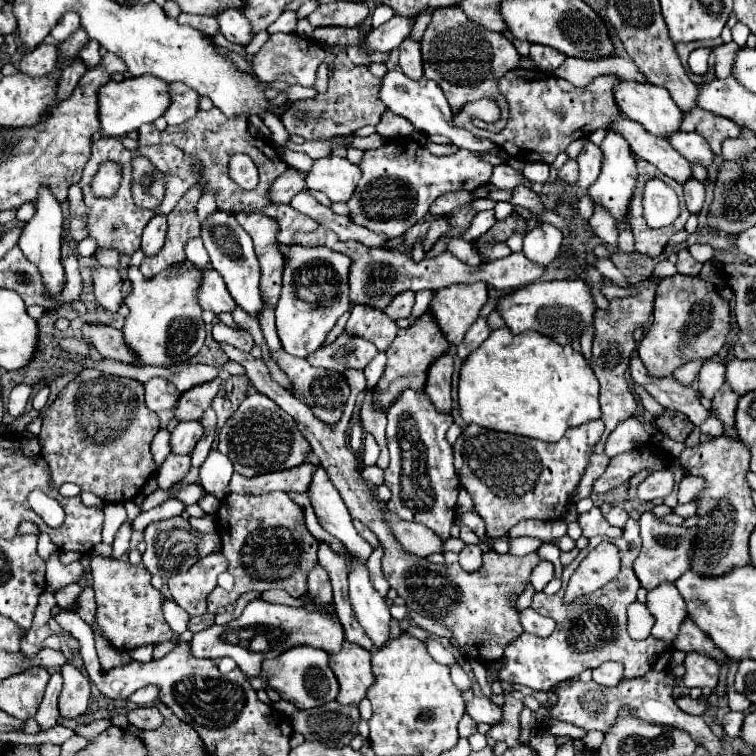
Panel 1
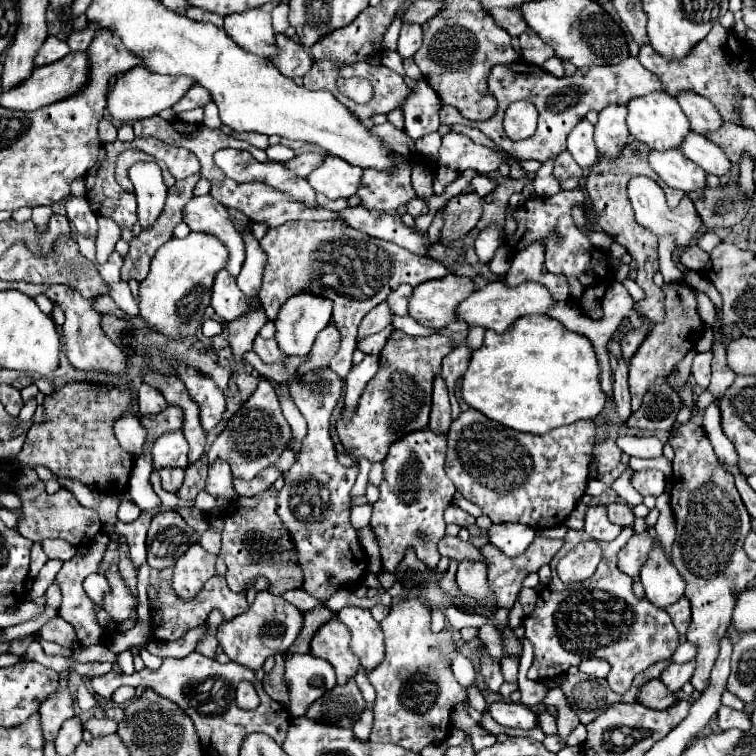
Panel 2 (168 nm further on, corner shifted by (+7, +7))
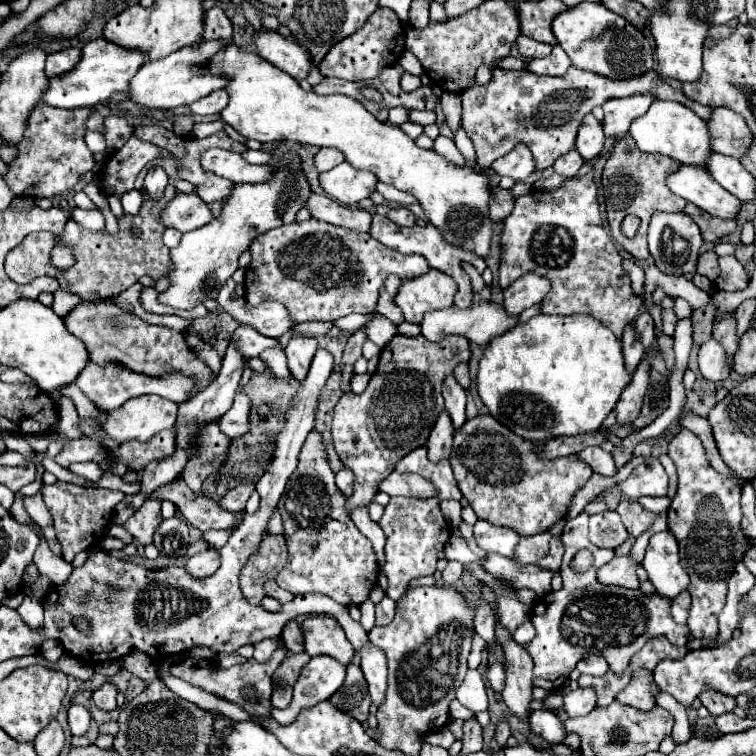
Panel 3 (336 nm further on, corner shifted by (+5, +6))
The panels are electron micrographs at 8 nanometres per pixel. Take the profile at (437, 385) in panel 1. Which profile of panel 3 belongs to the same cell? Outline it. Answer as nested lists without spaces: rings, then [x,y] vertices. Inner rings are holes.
[[[443,409],[443,413],[439,415],[429,441],[427,441],[427,449],[429,449],[429,459],[439,461],[443,457],[449,457],[451,453],[451,439],[453,439],[453,423],[447,415],[447,409]]]

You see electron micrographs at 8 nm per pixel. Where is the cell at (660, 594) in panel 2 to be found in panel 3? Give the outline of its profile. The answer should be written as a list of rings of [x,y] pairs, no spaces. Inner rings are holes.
[[[671,531],[655,533],[651,537],[643,559],[643,569],[661,597],[673,599],[689,587],[689,575],[681,567],[677,539],[673,539]]]

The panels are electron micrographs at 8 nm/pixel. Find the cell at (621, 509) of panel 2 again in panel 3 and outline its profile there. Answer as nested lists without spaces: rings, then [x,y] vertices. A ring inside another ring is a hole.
[[[621,501],[617,507],[617,513],[623,521],[623,525],[627,527],[629,535],[639,537],[645,529],[649,529],[649,525],[653,523],[653,513],[643,509],[637,501]]]

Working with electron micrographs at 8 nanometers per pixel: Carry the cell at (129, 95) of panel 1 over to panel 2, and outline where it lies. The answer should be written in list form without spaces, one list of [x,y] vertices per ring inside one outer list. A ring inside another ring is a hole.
[[[135,66],[115,82],[115,88],[107,96],[107,110],[115,122],[133,122],[139,118],[157,116],[161,110],[171,108],[175,102],[179,102],[179,98],[183,98],[183,94],[187,94],[193,84],[197,82],[187,76],[165,76],[145,70],[145,66]]]

